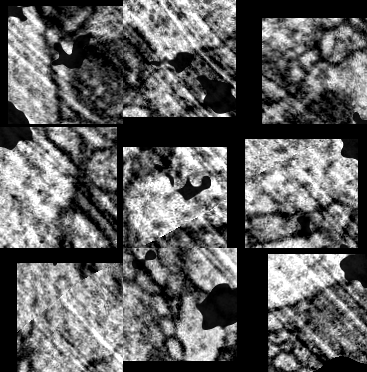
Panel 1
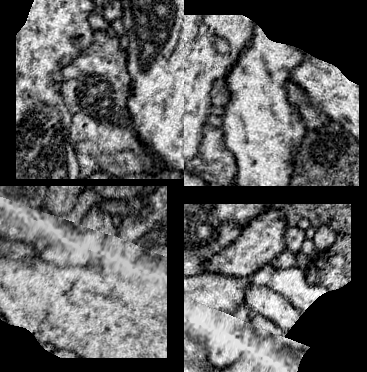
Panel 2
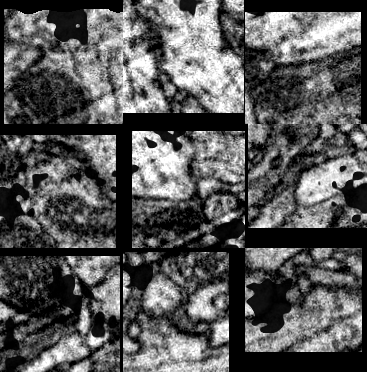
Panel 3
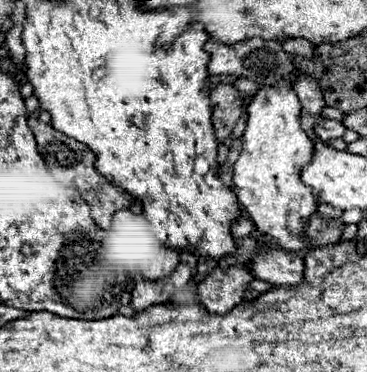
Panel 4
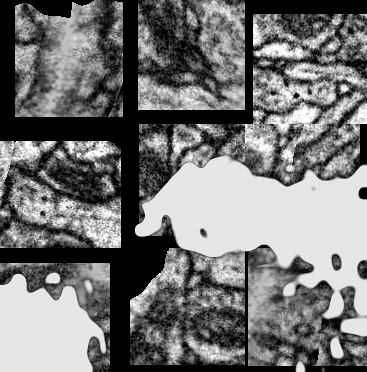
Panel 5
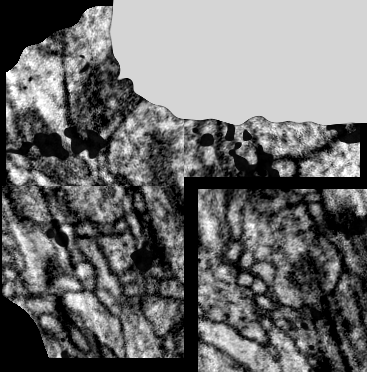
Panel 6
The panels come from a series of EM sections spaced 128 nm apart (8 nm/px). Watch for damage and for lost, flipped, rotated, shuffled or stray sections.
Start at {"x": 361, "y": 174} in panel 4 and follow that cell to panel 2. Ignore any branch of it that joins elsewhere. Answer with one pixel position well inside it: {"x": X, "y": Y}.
{"x": 273, "y": 306}

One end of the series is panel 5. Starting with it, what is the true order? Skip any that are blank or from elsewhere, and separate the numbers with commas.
5, 6, 3, 2, 1, 4

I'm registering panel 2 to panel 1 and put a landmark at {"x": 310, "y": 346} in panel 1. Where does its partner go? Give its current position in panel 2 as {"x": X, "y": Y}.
{"x": 331, "y": 213}

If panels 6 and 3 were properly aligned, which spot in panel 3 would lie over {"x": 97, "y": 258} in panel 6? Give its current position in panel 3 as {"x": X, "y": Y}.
{"x": 169, "y": 318}

